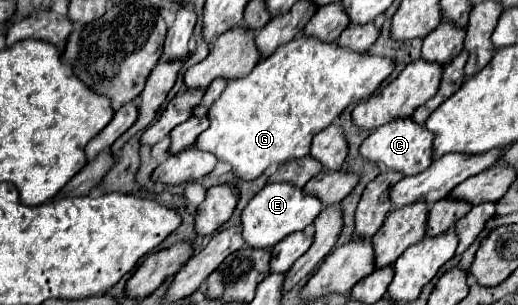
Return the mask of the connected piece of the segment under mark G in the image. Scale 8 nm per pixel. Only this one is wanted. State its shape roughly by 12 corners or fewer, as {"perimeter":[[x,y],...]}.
{"perimeter":[[295,37],[229,79],[201,151],[251,181],[309,155],[393,57]]}

